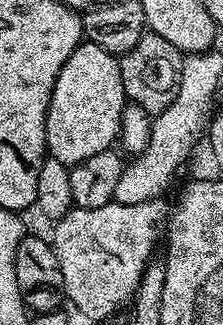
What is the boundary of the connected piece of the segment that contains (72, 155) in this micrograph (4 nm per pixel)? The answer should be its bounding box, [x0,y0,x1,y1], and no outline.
[45,41,127,168]

